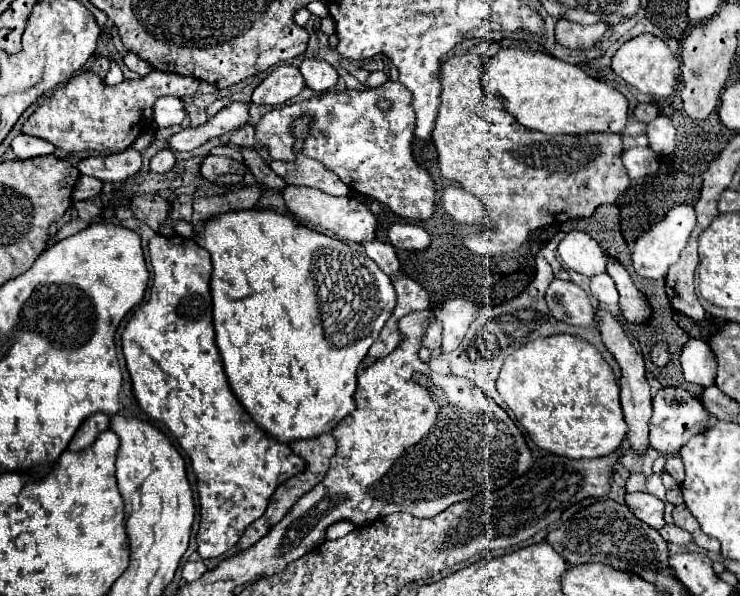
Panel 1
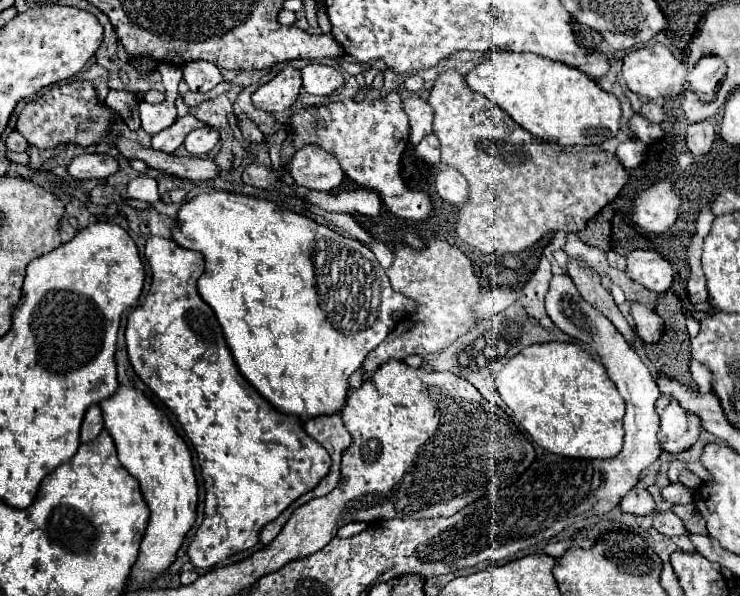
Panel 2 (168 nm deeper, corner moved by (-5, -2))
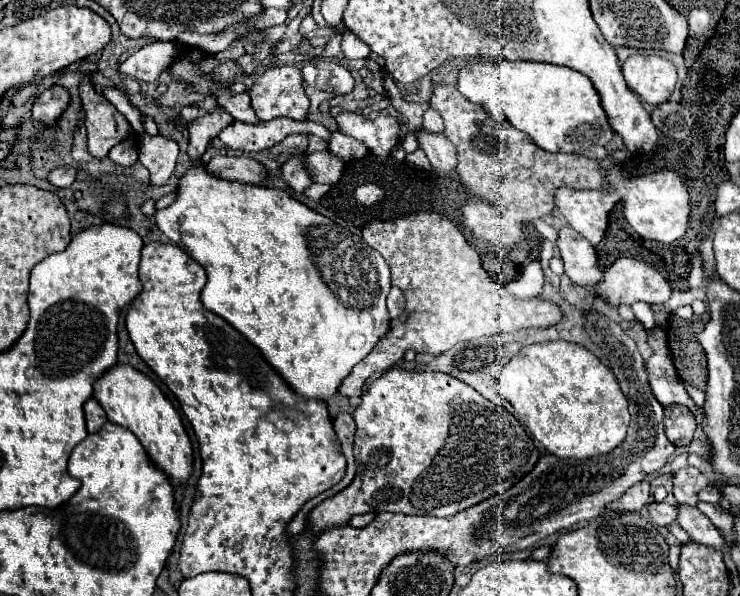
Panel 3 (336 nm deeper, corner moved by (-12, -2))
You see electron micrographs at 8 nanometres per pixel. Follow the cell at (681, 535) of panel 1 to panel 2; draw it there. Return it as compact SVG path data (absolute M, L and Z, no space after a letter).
M661 511L653 515L653 527L667 535L667 537L677 537L677 535L685 535L687 529L683 525L683 521L673 513L673 511Z

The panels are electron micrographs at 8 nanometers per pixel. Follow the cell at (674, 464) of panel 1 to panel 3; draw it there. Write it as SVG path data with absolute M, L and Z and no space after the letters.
M684 467L674 473L674 497L678 505L694 507L698 503L696 493L708 487L708 479L696 467Z

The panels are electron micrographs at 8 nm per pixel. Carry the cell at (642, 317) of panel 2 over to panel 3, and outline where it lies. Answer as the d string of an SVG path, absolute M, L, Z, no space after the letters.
M656 327L649 334L649 345L652 347L652 357L646 361L648 377L652 391L656 399L668 407L668 405L686 405L690 411L704 415L704 409L694 403L694 399L688 395L684 385L676 379L676 367L670 355L668 343L666 343L666 333Z

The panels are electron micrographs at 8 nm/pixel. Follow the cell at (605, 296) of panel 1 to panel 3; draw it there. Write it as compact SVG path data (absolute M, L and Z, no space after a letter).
M638 301L636 305L632 305L632 311L634 311L636 319L642 321L642 325L644 325L646 331L650 331L650 329L656 327L656 325L654 325L654 315L652 315L652 309L650 309L648 303L640 303L640 301Z

